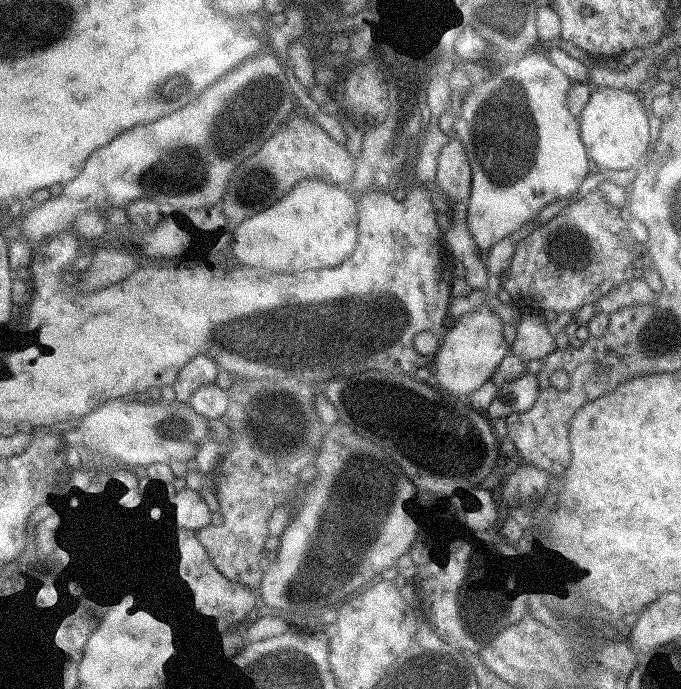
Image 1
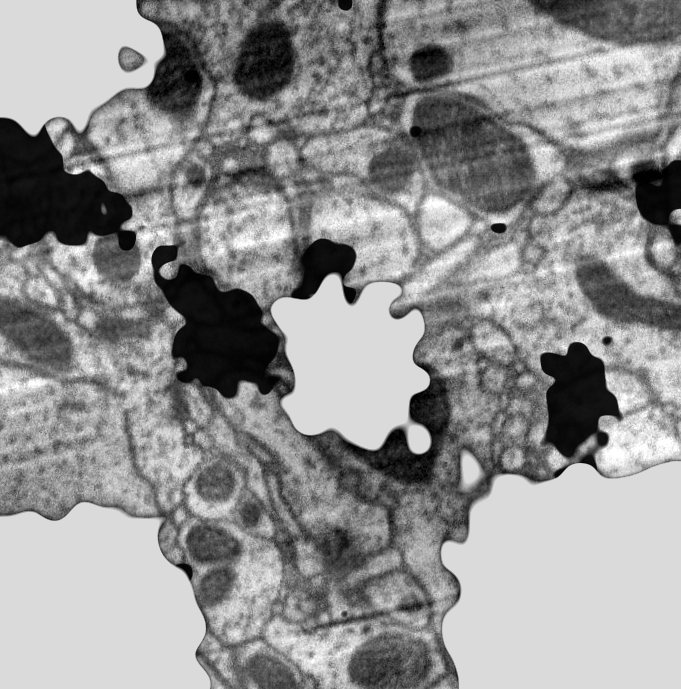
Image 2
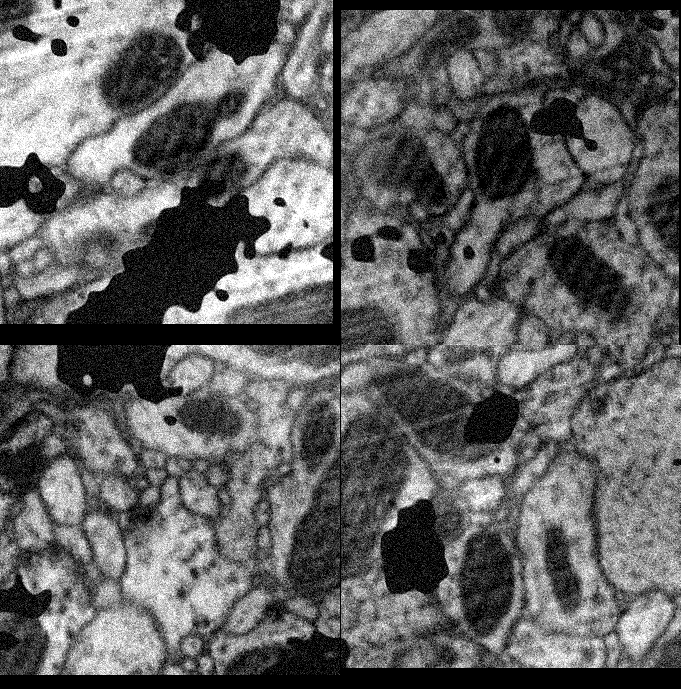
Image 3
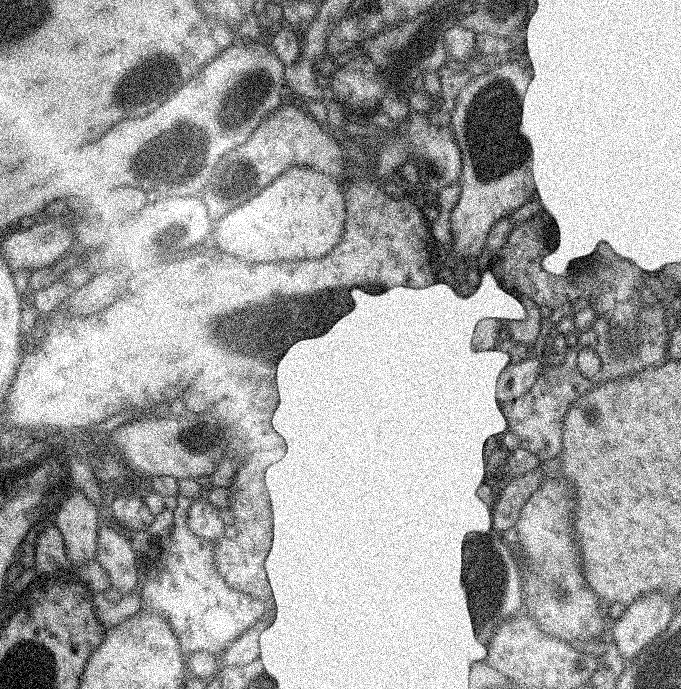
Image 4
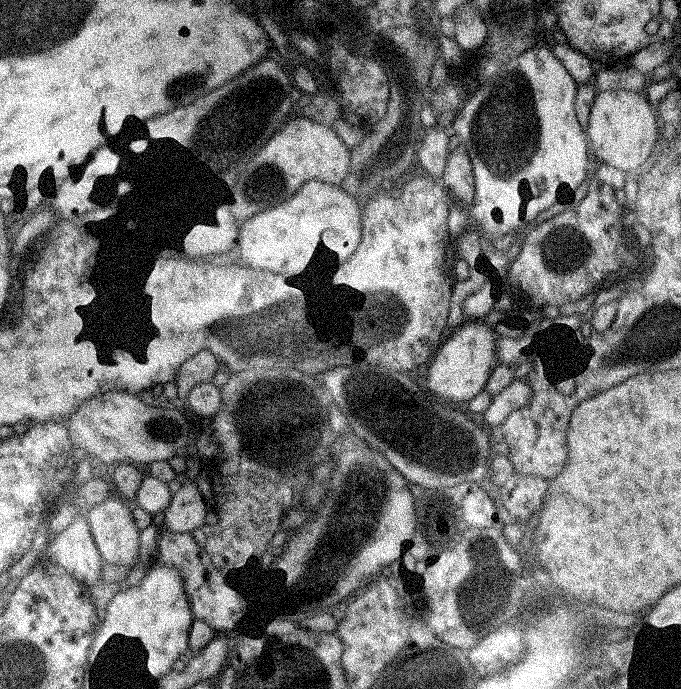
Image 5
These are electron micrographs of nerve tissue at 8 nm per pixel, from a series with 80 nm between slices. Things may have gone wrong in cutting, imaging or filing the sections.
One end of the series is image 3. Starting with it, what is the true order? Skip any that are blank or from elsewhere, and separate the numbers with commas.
3, 4, 1, 5, 2

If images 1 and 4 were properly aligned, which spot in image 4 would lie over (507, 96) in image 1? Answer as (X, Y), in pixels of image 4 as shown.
(498, 85)

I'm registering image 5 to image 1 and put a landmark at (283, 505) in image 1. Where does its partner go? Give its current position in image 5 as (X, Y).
(283, 505)

